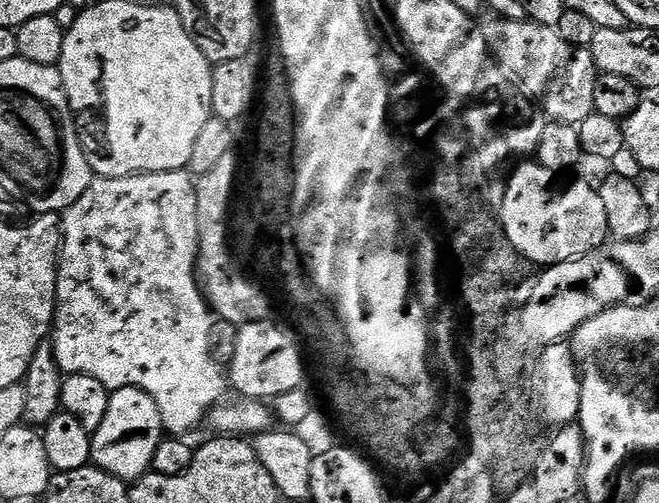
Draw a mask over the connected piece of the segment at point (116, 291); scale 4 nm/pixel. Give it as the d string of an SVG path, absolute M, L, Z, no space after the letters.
M191 171L147 172L141 176L126 178L93 179L86 194L74 202L62 214L62 243L60 245L60 264L56 268L56 318L50 333L52 352L56 355L56 367L61 373L69 376L86 374L86 378L94 378L108 388L109 393L123 388L137 388L150 398L154 398L154 406L158 406L158 414L162 418L165 433L172 438L184 438L201 423L207 421L209 412L225 399L226 372L221 365L214 362L210 354L210 326L214 316L204 299L204 293L196 275L196 255L200 249L198 238L198 214L196 213L196 180Z

